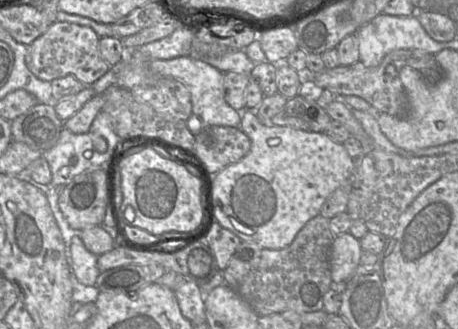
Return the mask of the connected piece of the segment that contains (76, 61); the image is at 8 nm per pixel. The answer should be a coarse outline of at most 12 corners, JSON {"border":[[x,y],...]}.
{"border":[[56,21],[27,46],[42,81],[91,86],[110,69],[88,26]]}

